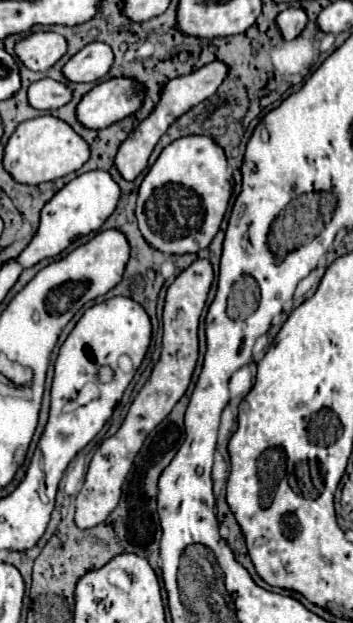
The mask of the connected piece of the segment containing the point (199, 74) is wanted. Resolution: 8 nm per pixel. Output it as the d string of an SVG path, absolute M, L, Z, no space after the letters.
M214 61L214 63L208 63L204 65L202 69L190 73L190 75L184 75L184 77L178 77L178 79L172 79L170 83L166 83L164 87L164 93L162 93L162 99L160 103L156 105L156 109L152 111L152 115L148 119L144 119L138 129L120 145L118 149L118 155L116 155L116 167L118 171L124 175L124 179L128 181L134 181L146 167L148 167L148 159L154 151L154 145L158 143L158 139L168 131L168 127L178 119L182 117L184 113L188 113L194 105L202 103L204 99L208 99L210 95L216 93L216 89L220 87L220 83L226 79L230 67L222 61Z

